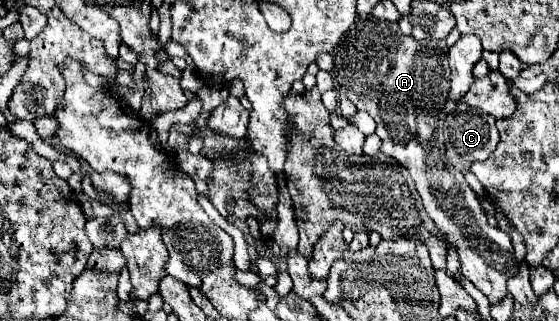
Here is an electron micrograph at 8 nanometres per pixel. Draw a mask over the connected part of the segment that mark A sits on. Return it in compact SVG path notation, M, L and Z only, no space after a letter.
M367 17L367 19L355 21L353 29L343 35L339 47L335 49L335 67L331 75L333 75L333 81L345 91L347 99L357 107L357 111L367 111L375 119L377 123L375 133L383 141L381 151L397 159L399 165L411 171L411 177L417 193L421 195L423 207L435 223L435 229L437 229L435 235L443 237L447 247L449 245L457 247L463 277L469 279L477 289L481 289L489 297L489 301L495 305L507 295L507 279L515 275L515 269L519 269L519 263L515 261L509 235L487 223L487 215L477 195L467 185L463 173L451 167L445 159L443 121L447 117L445 103L447 103L449 79L451 79L447 49L449 47L445 45L445 41L417 41L411 35L403 35L397 23L387 23L375 17Z

